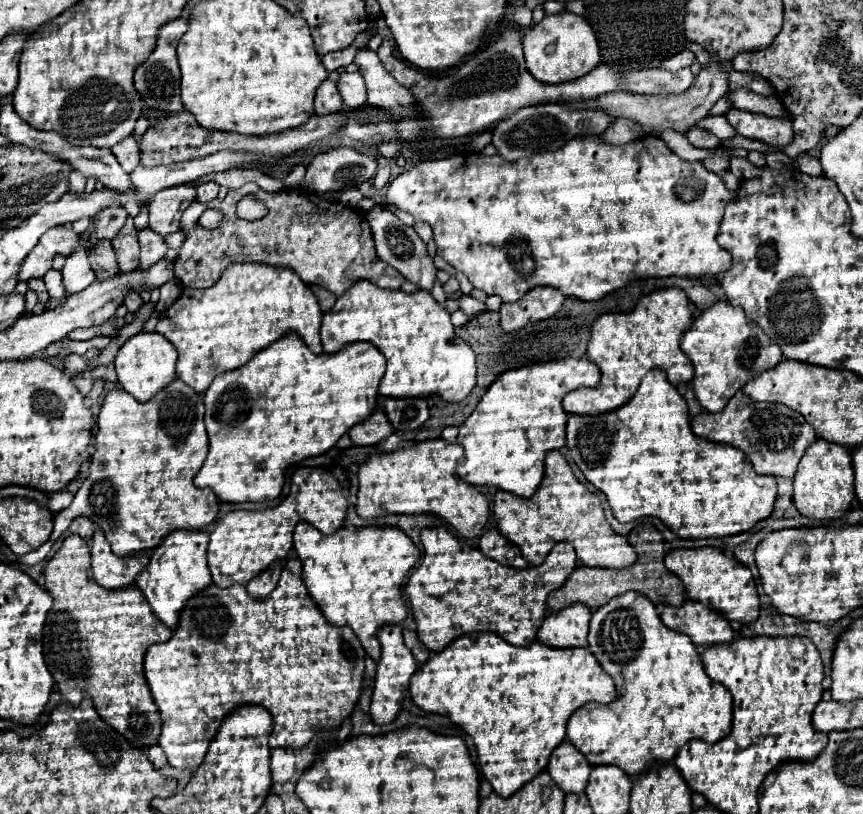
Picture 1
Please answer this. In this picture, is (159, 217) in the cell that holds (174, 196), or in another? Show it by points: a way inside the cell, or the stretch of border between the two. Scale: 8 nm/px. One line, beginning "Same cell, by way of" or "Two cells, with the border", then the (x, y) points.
Same cell, by way of (159, 200)

